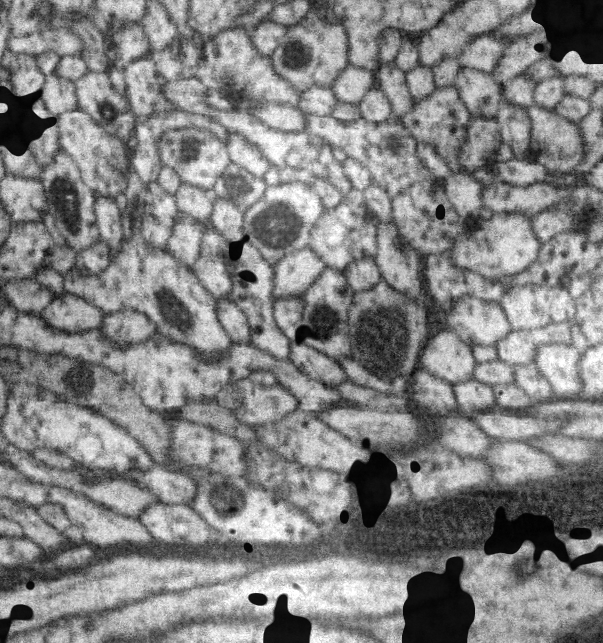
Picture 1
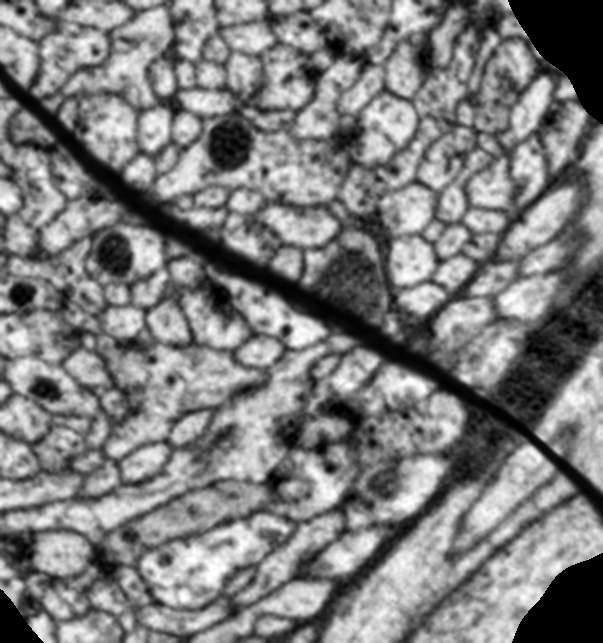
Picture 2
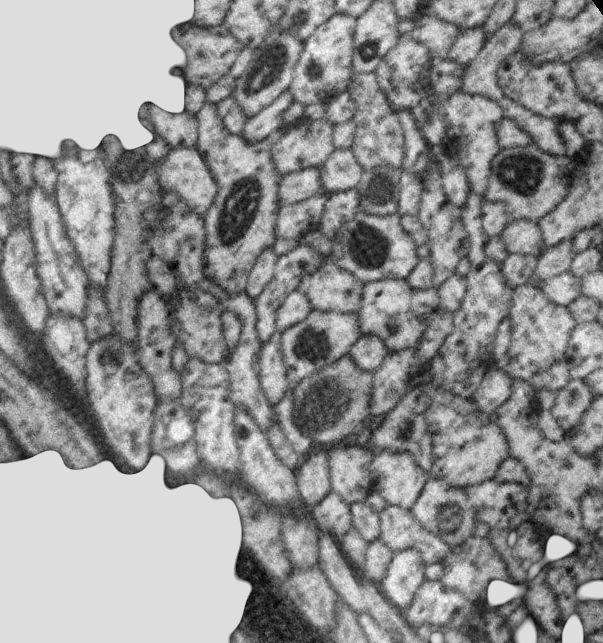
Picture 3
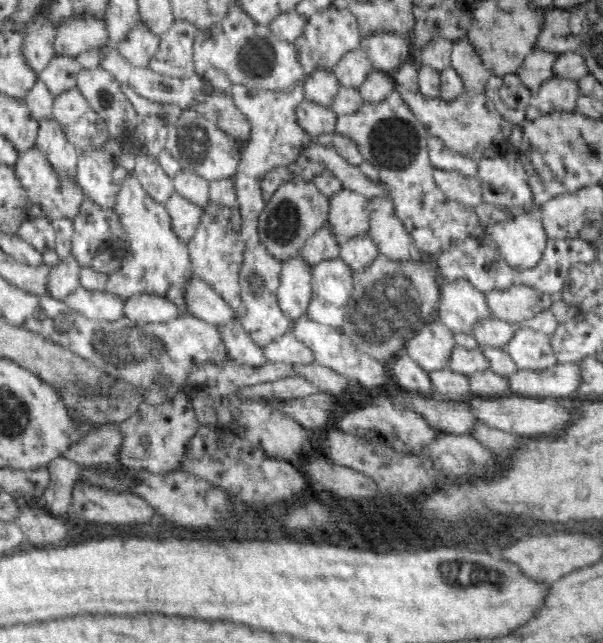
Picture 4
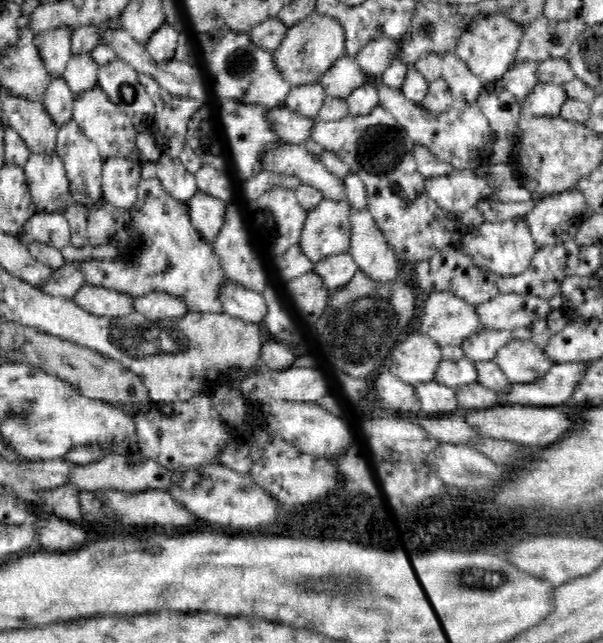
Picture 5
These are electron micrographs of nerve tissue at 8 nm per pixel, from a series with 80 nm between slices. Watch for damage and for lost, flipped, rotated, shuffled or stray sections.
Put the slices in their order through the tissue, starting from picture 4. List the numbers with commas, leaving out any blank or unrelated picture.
4, 5, 2, 1, 3

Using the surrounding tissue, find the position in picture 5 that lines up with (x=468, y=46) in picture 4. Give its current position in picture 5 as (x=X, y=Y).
(x=457, y=50)

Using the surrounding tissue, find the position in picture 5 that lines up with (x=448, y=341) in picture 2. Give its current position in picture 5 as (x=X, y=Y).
(x=394, y=445)

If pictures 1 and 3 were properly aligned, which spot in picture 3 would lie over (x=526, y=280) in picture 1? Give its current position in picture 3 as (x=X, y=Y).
(x=459, y=487)

